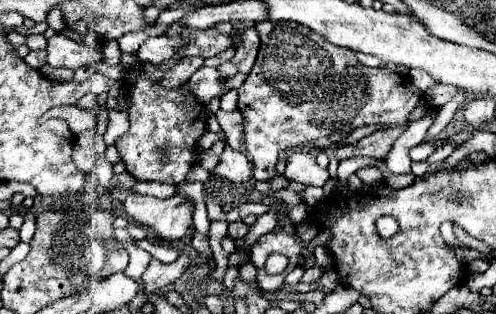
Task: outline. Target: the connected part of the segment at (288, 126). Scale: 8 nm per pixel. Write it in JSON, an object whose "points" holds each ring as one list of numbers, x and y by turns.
{"points":[[261,21,255,25,255,29,259,31,261,37,261,47,259,47,259,57,249,73,249,77,245,79,245,83,239,87,239,111,243,115,243,125,245,125,245,149,247,149,247,157,253,163,253,177,257,181,269,181,277,175,275,165,277,165,277,155,283,149,293,149,293,147,301,147,309,141,321,139,321,137,331,137,333,133,341,133,341,131,353,131,357,127,363,125,387,125,387,127,395,127,395,125,403,125,409,121,409,113,413,111,413,107,417,107,419,99,423,97,423,93,411,83,409,79,401,78,399,73,393,73,389,69,371,69,365,67,357,61,355,51,349,51,347,47,333,47,331,43,325,43,323,39,317,39,317,35,313,35,313,31,309,31,309,27,297,27,297,23,273,23,273,21]]}

